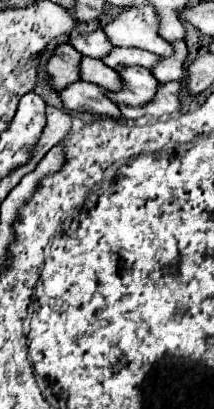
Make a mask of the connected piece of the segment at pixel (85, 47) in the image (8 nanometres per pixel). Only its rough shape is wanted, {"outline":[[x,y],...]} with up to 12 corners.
{"outline":[[102,30],[76,36],[70,44],[90,58],[102,58],[110,48]]}

